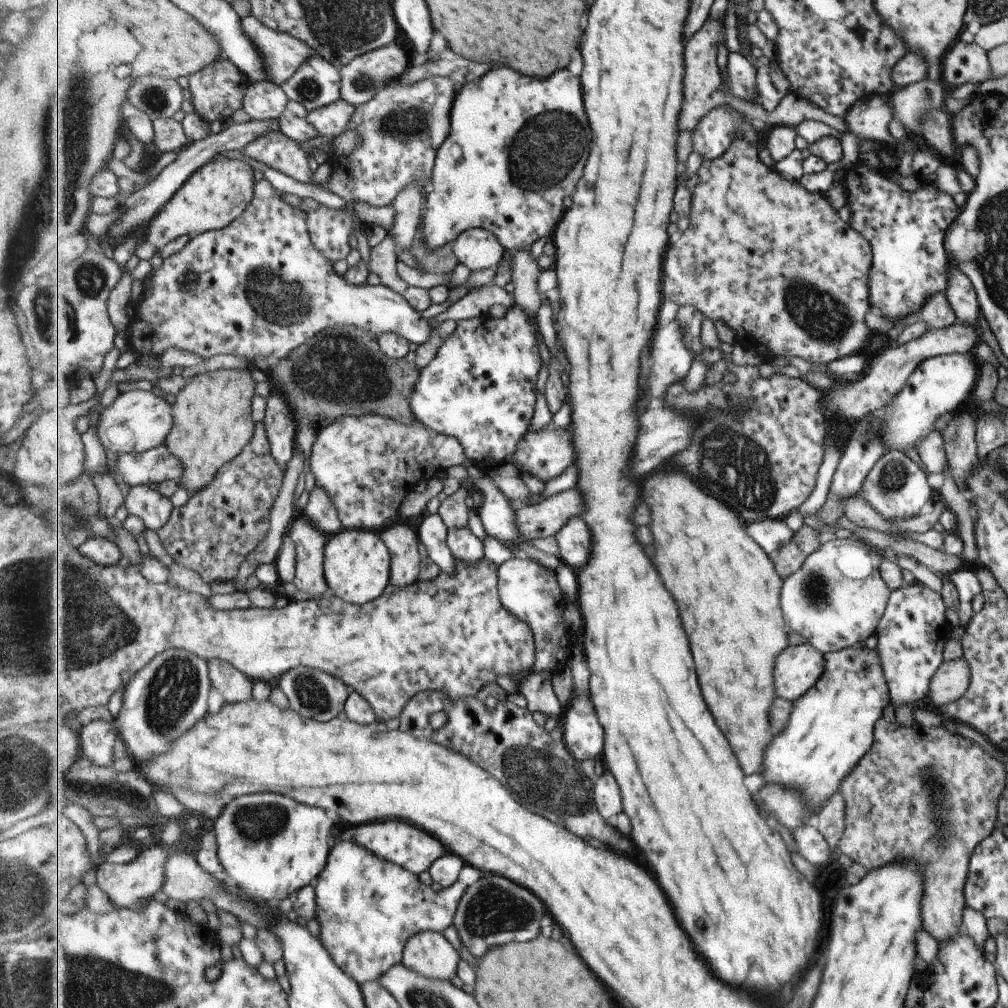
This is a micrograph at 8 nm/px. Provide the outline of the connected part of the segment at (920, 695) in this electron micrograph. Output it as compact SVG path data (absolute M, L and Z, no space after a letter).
M917 582L909 586L902 585L899 590L890 591L885 610L879 619L876 630L876 650L881 664L881 672L883 672L883 678L888 688L889 703L892 707L900 704L912 708L927 705L929 680L941 664L943 645L949 637L945 609L939 593L931 591Z

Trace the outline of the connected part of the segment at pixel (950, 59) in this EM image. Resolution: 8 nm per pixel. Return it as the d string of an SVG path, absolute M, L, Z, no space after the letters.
M958 39L941 58L941 79L957 88L963 84L980 84L991 78L985 50L977 44L965 44Z

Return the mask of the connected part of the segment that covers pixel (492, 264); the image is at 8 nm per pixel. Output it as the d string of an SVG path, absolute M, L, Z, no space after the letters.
M472 228L457 238L454 251L461 264L470 272L477 272L497 268L507 250L493 232L484 228Z

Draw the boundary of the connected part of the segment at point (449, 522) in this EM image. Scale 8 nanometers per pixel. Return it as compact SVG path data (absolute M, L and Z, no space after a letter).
M464 483L453 493L447 495L439 507L439 516L448 528L467 528L469 526L469 506L465 504L467 496L470 496L471 487Z

